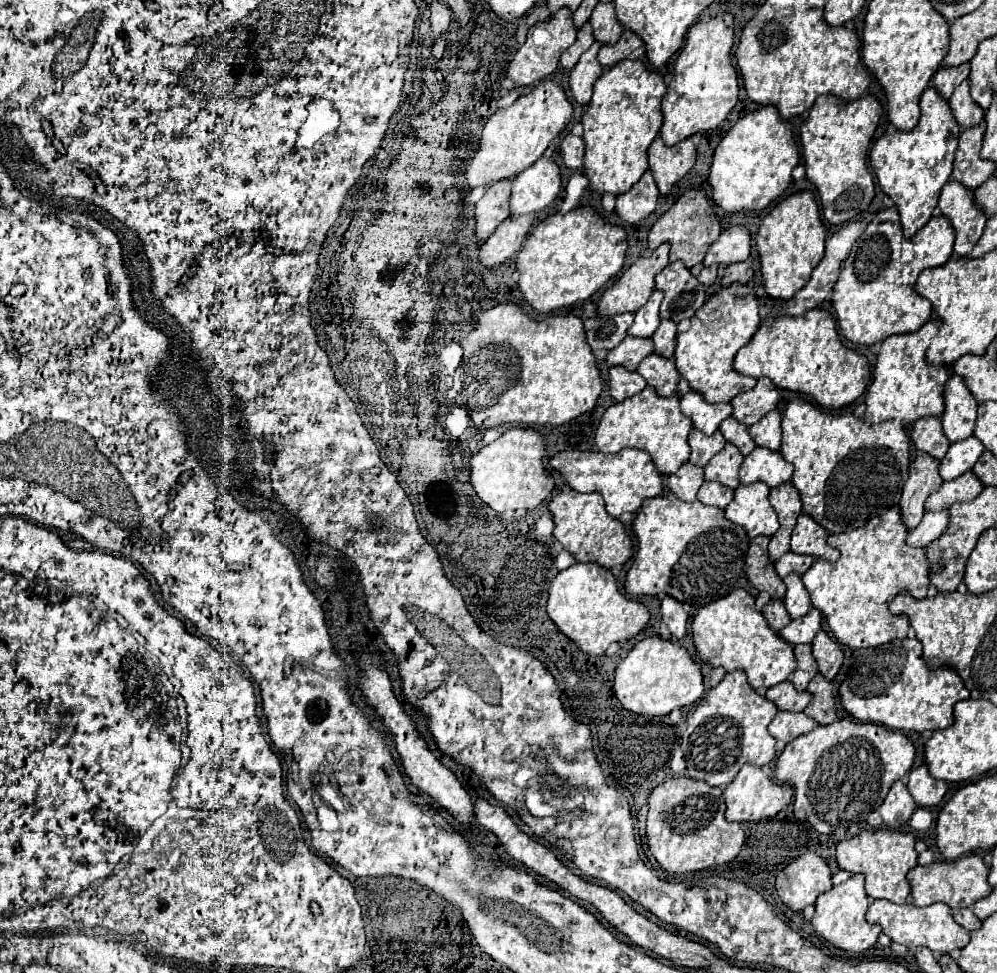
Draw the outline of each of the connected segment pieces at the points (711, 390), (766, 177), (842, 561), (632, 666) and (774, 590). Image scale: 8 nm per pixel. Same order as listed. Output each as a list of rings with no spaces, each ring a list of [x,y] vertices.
[[[732,283],[720,287],[708,297],[708,301],[694,313],[690,327],[676,337],[676,369],[690,383],[692,391],[704,395],[710,403],[732,401],[738,393],[748,391],[756,385],[758,379],[746,377],[734,371],[734,355],[744,347],[760,327],[760,301],[754,293],[754,287],[748,283]]]
[[[774,105],[760,107],[744,115],[716,147],[708,177],[712,199],[728,213],[760,211],[786,191],[798,163],[800,151],[792,123],[782,119]]]
[[[892,507],[884,515],[872,517],[860,529],[830,535],[828,543],[840,551],[840,559],[836,563],[816,559],[802,575],[802,583],[812,597],[812,607],[826,615],[830,631],[840,643],[852,649],[878,647],[908,635],[908,617],[890,613],[888,605],[904,589],[922,599],[928,595],[930,587],[930,563],[926,559],[926,547],[906,545],[908,533],[910,529],[902,519],[900,507]]]
[[[660,635],[646,637],[618,663],[614,673],[614,693],[624,709],[646,717],[664,717],[676,707],[686,707],[698,701],[704,693],[702,663],[688,649]]]
[[[766,535],[752,539],[746,555],[746,565],[748,565],[746,575],[748,575],[748,581],[758,591],[770,593],[772,599],[782,599],[786,595],[786,587],[780,575],[774,571],[774,563],[768,557],[768,541],[770,537]]]

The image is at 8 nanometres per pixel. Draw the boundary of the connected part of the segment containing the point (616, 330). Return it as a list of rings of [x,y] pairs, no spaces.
[[[624,313],[624,315],[615,315],[613,317],[590,317],[584,321],[584,329],[588,333],[588,343],[594,351],[600,349],[614,349],[626,335],[628,327],[632,325],[634,315]]]

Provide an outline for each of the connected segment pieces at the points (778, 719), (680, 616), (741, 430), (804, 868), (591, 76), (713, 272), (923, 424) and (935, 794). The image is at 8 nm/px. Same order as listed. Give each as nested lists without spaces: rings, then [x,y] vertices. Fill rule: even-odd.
[[[778,711],[776,717],[772,719],[772,723],[768,725],[770,735],[774,735],[776,739],[788,743],[790,739],[796,739],[798,735],[812,731],[816,727],[816,721],[812,717],[808,717],[806,713],[796,713],[796,711]]]
[[[664,597],[660,605],[662,621],[668,623],[672,637],[682,639],[686,635],[686,625],[688,625],[688,613],[684,611],[684,605],[676,601],[674,597]]]
[[[734,417],[724,419],[722,425],[720,425],[720,431],[722,431],[722,435],[726,437],[726,441],[734,443],[734,445],[740,449],[742,455],[748,455],[748,453],[756,447],[756,443],[752,441],[752,437],[750,437],[750,433],[748,433],[748,427],[746,427],[744,423],[736,421]]]
[[[806,851],[784,867],[776,877],[776,891],[788,907],[802,911],[806,905],[816,903],[816,897],[832,887],[832,871],[824,857]]]
[[[594,41],[594,45],[582,53],[580,61],[576,63],[576,67],[572,69],[570,73],[570,91],[572,91],[572,97],[580,103],[580,105],[586,105],[592,97],[592,91],[594,91],[594,81],[602,75],[602,65],[598,63],[596,55],[598,55],[598,49],[602,47],[602,43]]]
[[[698,263],[698,265],[694,265],[694,269],[690,269],[696,277],[698,277],[698,281],[702,281],[704,285],[712,285],[714,281],[716,281],[716,277],[718,277],[718,265],[710,265],[710,267],[706,267],[704,263]]]
[[[922,417],[922,419],[918,419],[912,425],[910,439],[914,441],[918,451],[930,453],[936,459],[944,459],[944,455],[950,447],[950,441],[944,435],[940,417]]]
[[[920,765],[916,769],[912,769],[910,777],[908,777],[908,791],[912,793],[914,801],[920,807],[934,807],[942,801],[942,797],[946,795],[948,783],[942,779],[934,779],[928,771],[928,765]]]

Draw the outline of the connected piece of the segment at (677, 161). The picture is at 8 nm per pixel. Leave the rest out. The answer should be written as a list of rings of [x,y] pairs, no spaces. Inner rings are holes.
[[[656,137],[648,149],[650,169],[654,173],[660,193],[668,193],[676,181],[680,181],[696,161],[696,145],[692,139],[684,139],[676,145],[666,145],[662,137]]]

